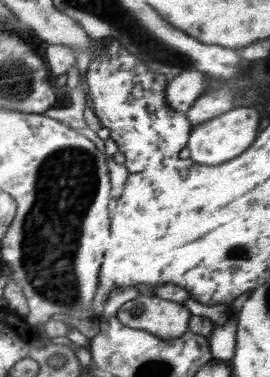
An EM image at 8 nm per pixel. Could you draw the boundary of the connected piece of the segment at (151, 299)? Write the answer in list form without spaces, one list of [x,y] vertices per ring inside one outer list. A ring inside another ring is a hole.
[[[139,294],[119,306],[116,317],[129,328],[167,339],[179,338],[189,330],[191,312],[182,303],[163,300],[155,294]]]

